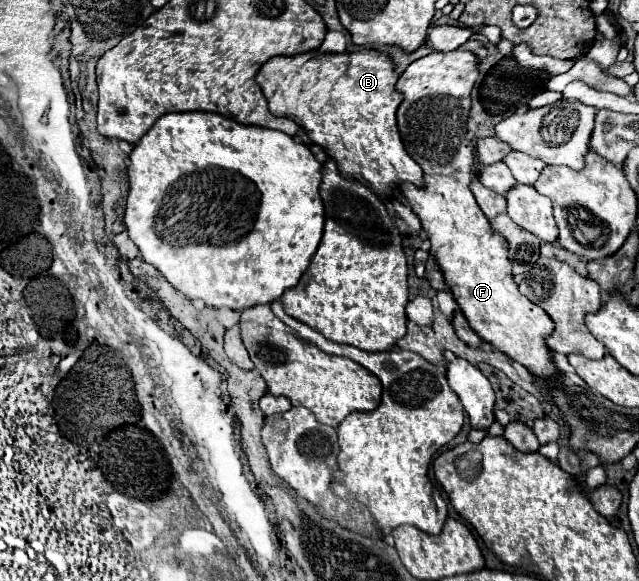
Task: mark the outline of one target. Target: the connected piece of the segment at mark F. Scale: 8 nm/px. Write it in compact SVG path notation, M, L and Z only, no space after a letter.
M454 49L448 53L430 53L406 67L396 83L396 91L404 95L404 101L398 107L398 129L404 141L408 155L424 169L426 185L422 189L402 183L402 193L410 203L412 211L418 215L422 229L428 233L432 243L430 253L438 261L446 285L450 287L460 311L464 313L468 325L476 331L476 335L490 343L496 351L504 353L512 361L524 365L532 375L540 379L552 379L558 373L558 367L552 359L552 353L546 345L546 337L554 331L554 323L544 309L528 301L518 291L518 285L512 281L512 263L508 259L508 243L500 233L492 233L490 221L484 217L476 199L470 191L470 181L474 177L474 143L466 139L466 121L470 109L470 91L478 77L478 59L474 53L464 49Z

